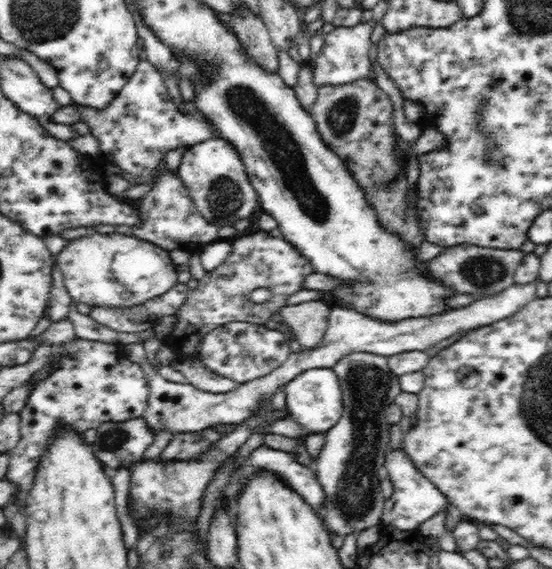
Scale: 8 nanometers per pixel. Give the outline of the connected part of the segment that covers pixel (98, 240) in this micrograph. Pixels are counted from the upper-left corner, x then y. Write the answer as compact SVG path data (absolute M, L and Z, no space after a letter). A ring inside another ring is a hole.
M116 232L110 234L94 233L92 235L70 239L59 254L56 263L63 273L67 291L76 302L84 302L90 306L105 306L106 308L128 308L144 304L150 298L166 294L174 284L178 283L176 265L170 259L169 251L151 242L123 235Z

